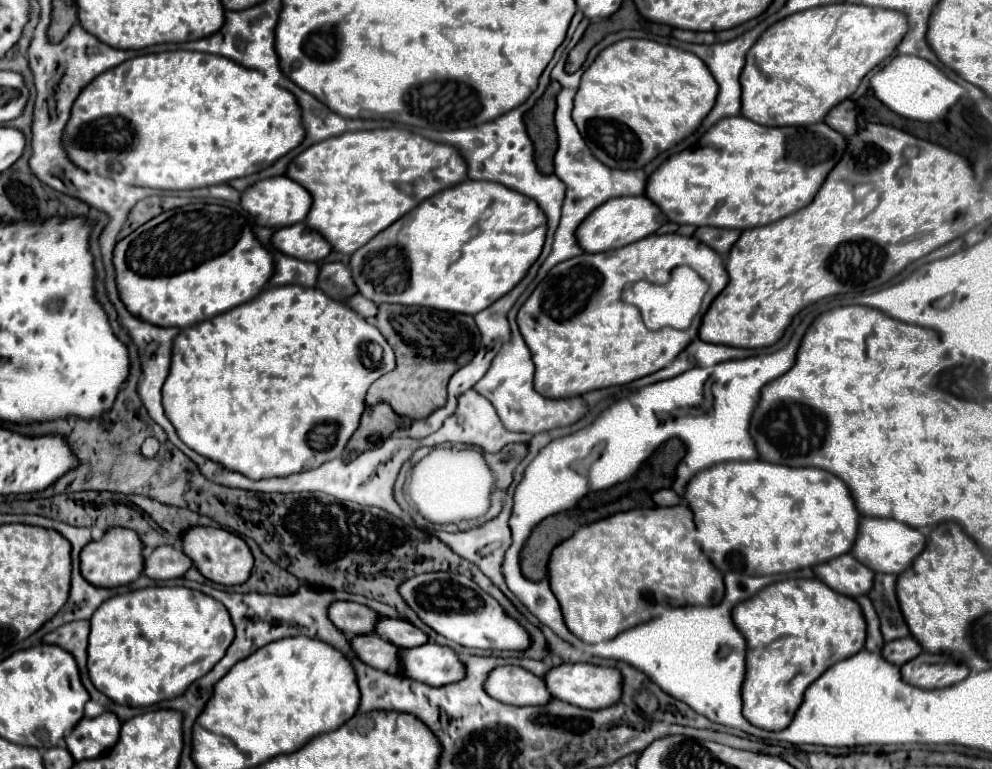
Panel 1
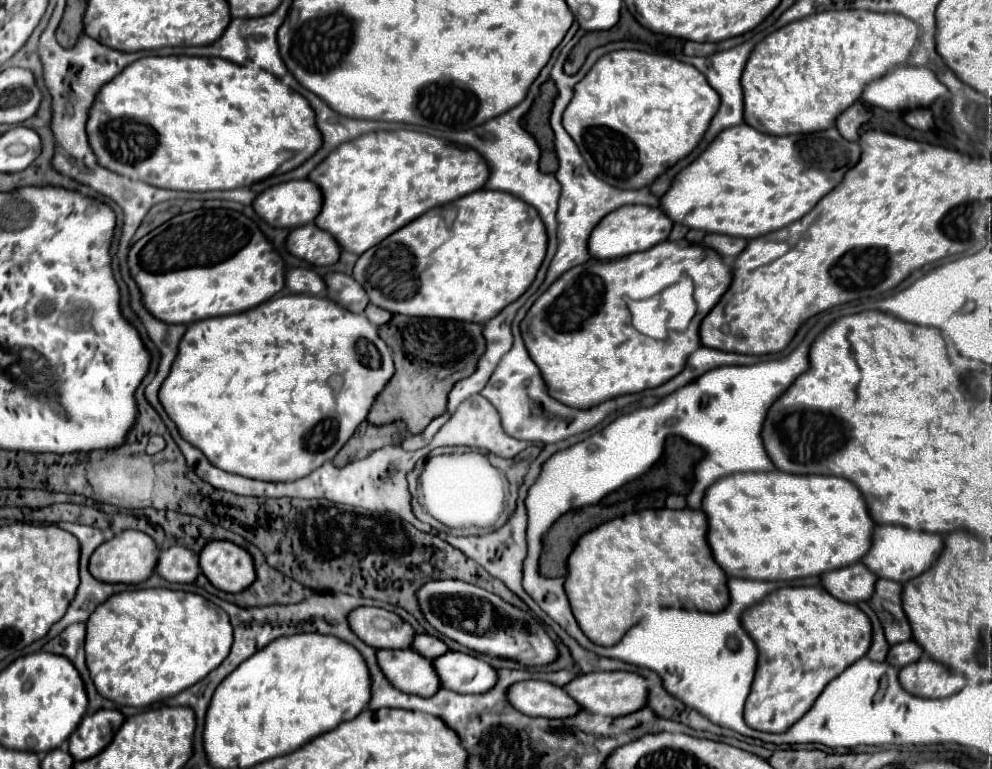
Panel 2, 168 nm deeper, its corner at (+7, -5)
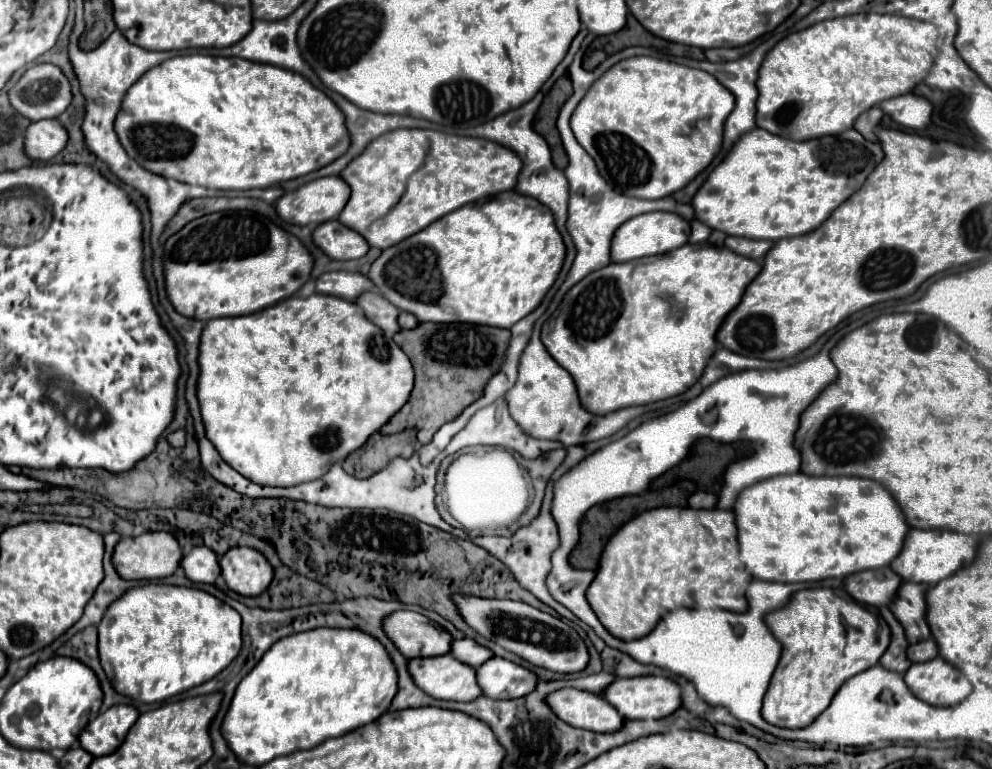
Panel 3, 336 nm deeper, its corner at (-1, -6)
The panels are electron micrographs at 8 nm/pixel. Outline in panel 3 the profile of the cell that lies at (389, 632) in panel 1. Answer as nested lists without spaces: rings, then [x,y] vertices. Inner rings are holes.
[[[463,638],[463,640],[455,640],[451,642],[451,656],[457,658],[459,662],[465,662],[467,666],[481,666],[481,662],[485,662],[485,658],[491,658],[491,650],[479,646],[475,640]]]

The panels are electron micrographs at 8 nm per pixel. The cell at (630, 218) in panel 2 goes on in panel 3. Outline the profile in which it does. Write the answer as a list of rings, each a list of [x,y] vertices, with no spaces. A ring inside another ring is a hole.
[[[647,212],[639,214],[623,226],[615,230],[613,242],[611,242],[611,262],[629,262],[635,258],[643,256],[653,256],[653,254],[665,254],[669,250],[675,250],[683,244],[687,244],[689,238],[689,222],[673,212]]]

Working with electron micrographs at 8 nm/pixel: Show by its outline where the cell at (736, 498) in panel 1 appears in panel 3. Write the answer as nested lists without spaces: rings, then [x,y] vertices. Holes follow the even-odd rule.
[[[801,472],[773,476],[741,490],[731,510],[737,524],[741,562],[753,578],[771,582],[817,582],[889,566],[909,530],[897,502],[881,484],[853,476],[807,476]]]

